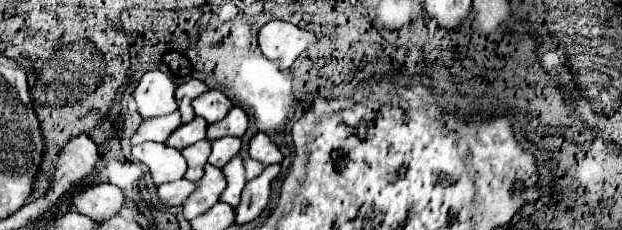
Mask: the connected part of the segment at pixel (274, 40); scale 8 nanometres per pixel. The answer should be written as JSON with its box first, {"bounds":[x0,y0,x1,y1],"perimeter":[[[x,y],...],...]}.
{"bounds":[258,21,318,69],"perimeter":[[[270,21],[260,29],[258,43],[270,61],[276,61],[280,69],[288,69],[302,51],[318,43],[318,35],[286,21]]]}

